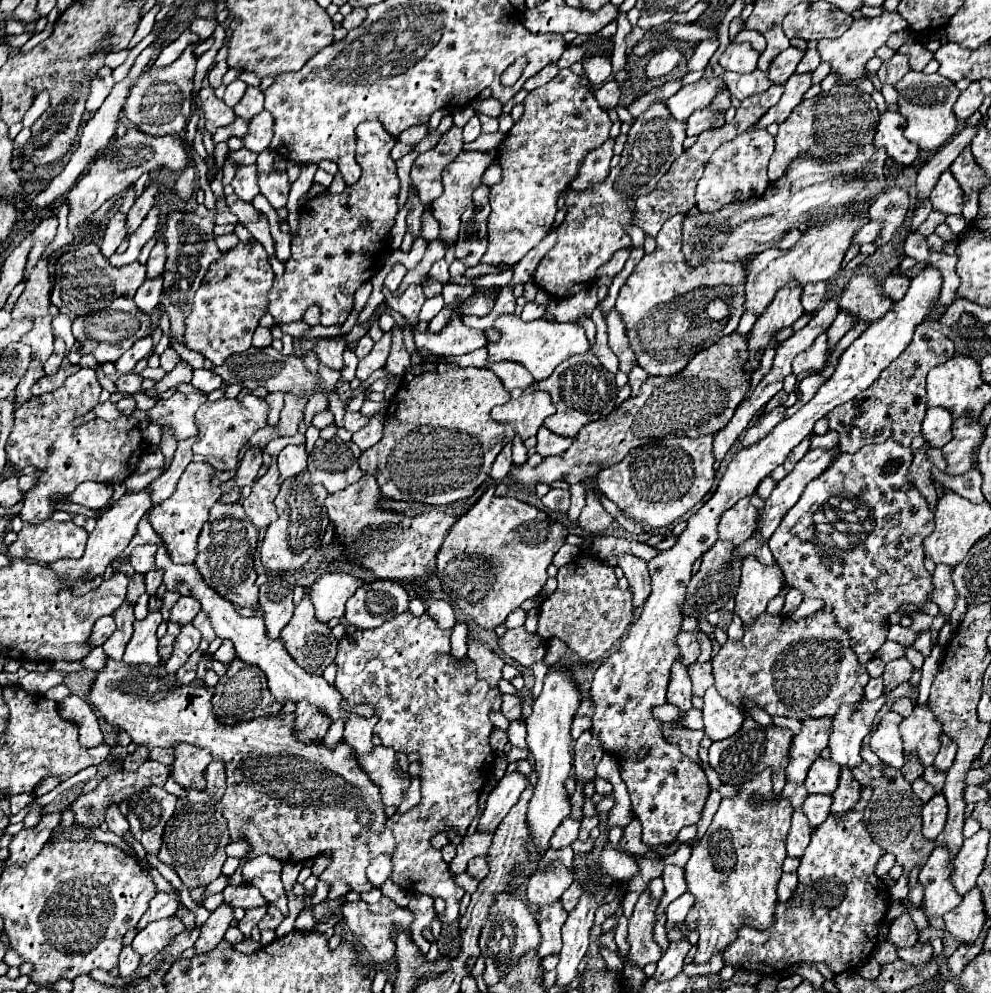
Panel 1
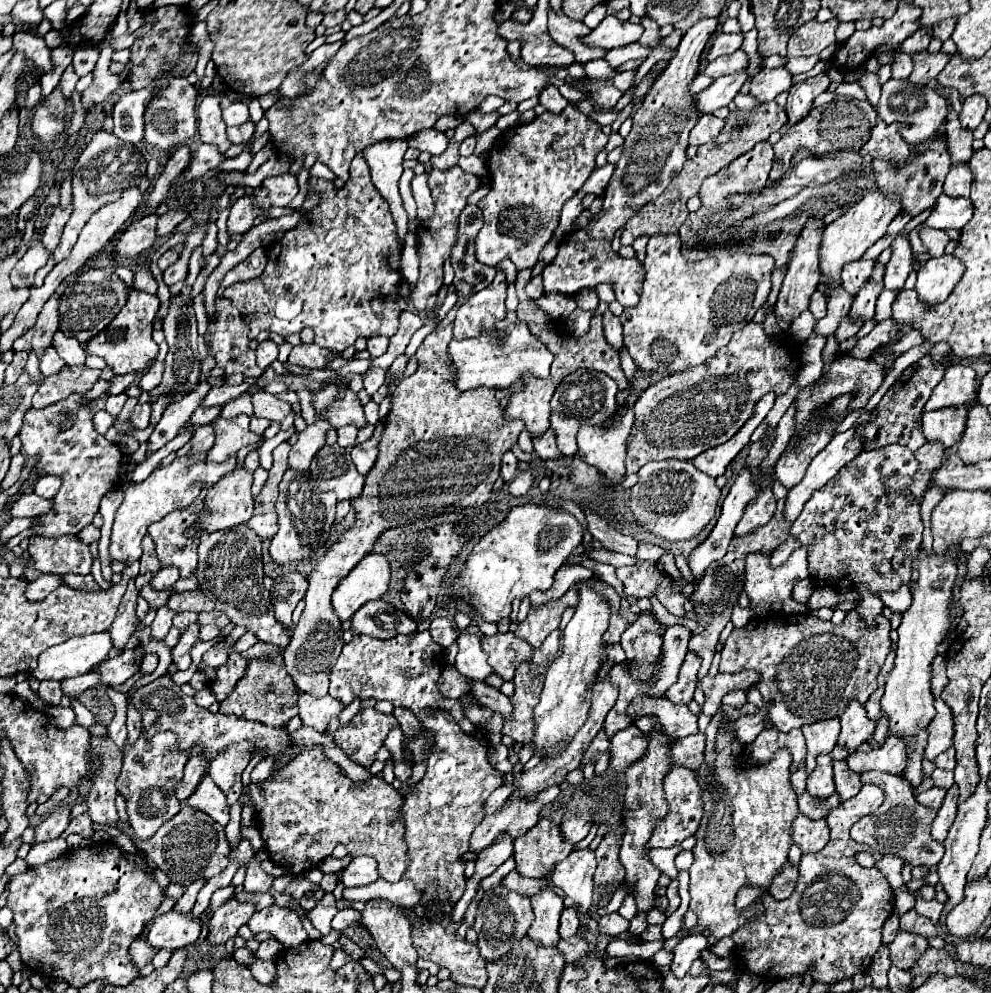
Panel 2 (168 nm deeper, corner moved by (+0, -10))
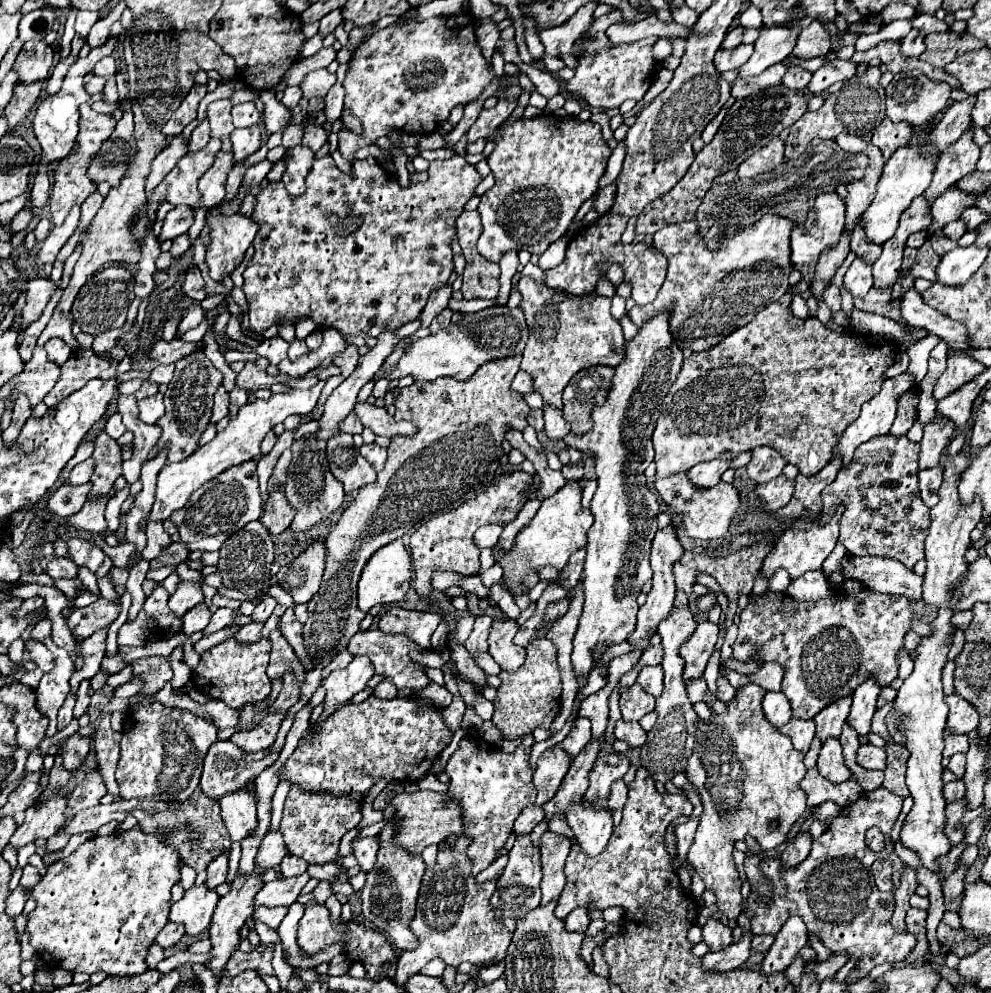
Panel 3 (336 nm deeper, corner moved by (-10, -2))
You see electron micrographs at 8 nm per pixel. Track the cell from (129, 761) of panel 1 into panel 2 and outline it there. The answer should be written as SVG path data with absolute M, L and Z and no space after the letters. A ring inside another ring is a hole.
M143 731L135 743L125 741L123 769L117 777L117 791L125 797L129 823L139 839L153 837L155 831L181 809L181 801L175 797L175 787L183 779L183 769L189 761L191 749L177 751L177 747L173 747L173 743L177 743L175 739L177 735L171 731L157 733L153 737L147 737Z

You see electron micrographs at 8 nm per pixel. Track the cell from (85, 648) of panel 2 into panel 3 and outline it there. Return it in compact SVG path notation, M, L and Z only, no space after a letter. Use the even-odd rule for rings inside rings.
M27 639L25 641L25 647L29 649L29 655L37 663L37 667L43 669L43 673L49 673L55 667L55 657L53 657L53 653L43 643L33 641L33 639Z

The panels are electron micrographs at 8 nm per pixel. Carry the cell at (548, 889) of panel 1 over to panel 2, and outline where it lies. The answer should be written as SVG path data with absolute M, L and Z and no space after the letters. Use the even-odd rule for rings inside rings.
M543 817L525 835L515 839L517 871L523 877L545 877L551 867L567 859L575 849L573 843L561 839L561 825L549 817Z

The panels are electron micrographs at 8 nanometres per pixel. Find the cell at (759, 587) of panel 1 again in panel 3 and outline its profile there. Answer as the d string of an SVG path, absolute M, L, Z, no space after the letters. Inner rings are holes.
M839 507L839 513L833 515L833 519L825 525L825 527L819 527L817 521L819 517L815 517L813 521L799 521L795 523L791 529L787 529L773 545L773 549L769 551L769 555L765 557L763 561L763 567L761 567L761 575L765 579L773 577L777 569L785 569L789 573L791 579L795 577L801 577L805 571L813 571L813 569L821 569L821 563L827 559L827 555L833 551L835 543L837 543L837 537L839 537L839 515L843 513L843 507Z

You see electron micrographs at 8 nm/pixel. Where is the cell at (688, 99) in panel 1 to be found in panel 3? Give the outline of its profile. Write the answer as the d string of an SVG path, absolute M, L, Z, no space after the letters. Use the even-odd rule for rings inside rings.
M763 27L759 39L755 41L755 51L749 61L739 67L737 79L749 79L763 73L767 67L785 61L785 57L795 47L795 31L785 31L783 27Z

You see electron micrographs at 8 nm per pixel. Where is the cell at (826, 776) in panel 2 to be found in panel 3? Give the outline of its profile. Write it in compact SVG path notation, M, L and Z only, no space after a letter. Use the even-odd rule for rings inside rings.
M827 739L823 743L819 759L817 759L817 769L831 783L843 783L847 777L851 777L851 771L843 763L841 743L837 739Z

